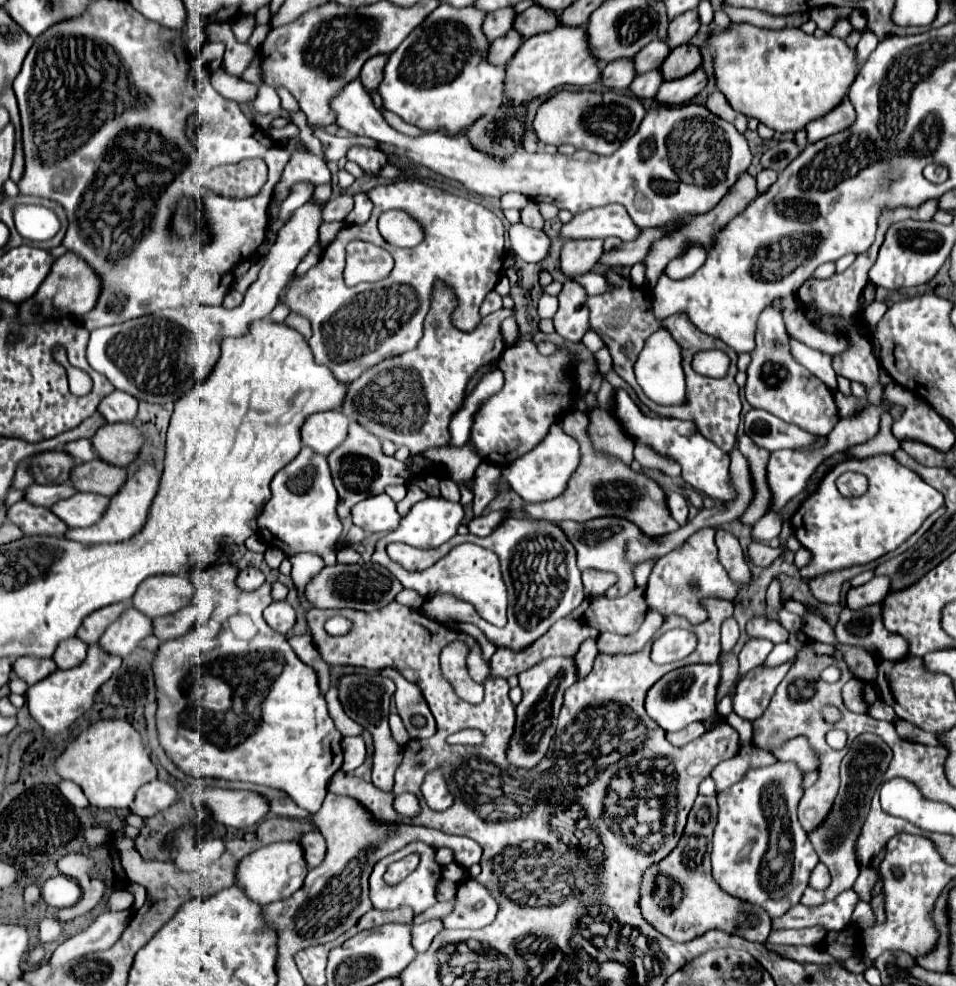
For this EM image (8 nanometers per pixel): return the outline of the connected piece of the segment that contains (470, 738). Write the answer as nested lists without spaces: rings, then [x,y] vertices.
[[[465,729],[447,738],[449,744],[481,745],[483,741],[485,735],[477,729]]]

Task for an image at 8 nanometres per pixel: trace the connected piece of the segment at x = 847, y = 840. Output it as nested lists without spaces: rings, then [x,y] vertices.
[[[863,733],[851,743],[851,747],[841,763],[841,789],[839,789],[839,797],[835,799],[833,811],[829,813],[829,817],[825,819],[825,823],[819,829],[809,833],[815,851],[819,855],[825,855],[825,865],[831,873],[831,885],[825,891],[815,891],[809,887],[801,897],[801,904],[821,905],[825,901],[831,901],[841,891],[851,889],[853,883],[857,881],[859,867],[857,867],[855,855],[853,855],[855,839],[857,839],[861,825],[867,817],[867,811],[870,809],[871,793],[875,793],[875,789],[881,785],[881,777],[885,773],[885,761],[890,762],[892,757],[891,748],[883,743],[881,737],[875,737],[873,733]]]

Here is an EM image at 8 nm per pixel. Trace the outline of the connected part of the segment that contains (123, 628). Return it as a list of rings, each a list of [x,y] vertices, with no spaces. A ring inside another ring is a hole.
[[[137,609],[125,611],[99,639],[99,647],[115,657],[131,655],[139,643],[153,633],[153,623]]]

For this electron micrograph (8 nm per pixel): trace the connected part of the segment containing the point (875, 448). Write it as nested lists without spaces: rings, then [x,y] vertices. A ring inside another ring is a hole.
[[[885,411],[881,415],[881,423],[879,423],[879,431],[875,437],[871,437],[867,443],[859,443],[851,449],[845,451],[847,459],[867,459],[879,453],[893,453],[895,449],[900,448],[900,442],[893,437],[891,433],[891,425],[893,425],[893,417],[889,411]]]

